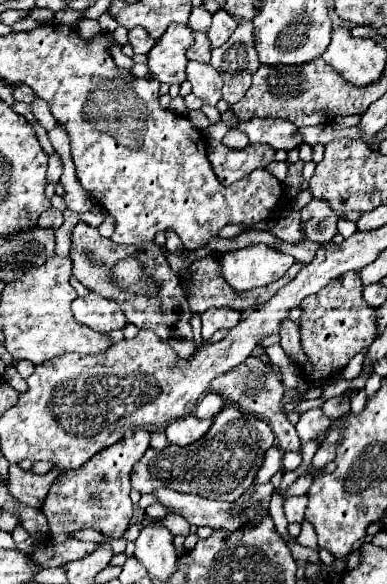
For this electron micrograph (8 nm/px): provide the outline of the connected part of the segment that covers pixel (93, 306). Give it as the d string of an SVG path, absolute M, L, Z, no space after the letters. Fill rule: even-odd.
M96 293L74 299L72 313L78 323L82 323L94 331L100 331L100 333L122 329L126 325L126 317L124 317L124 311L120 309L120 305L116 305L116 301L112 301L112 299L106 299Z

